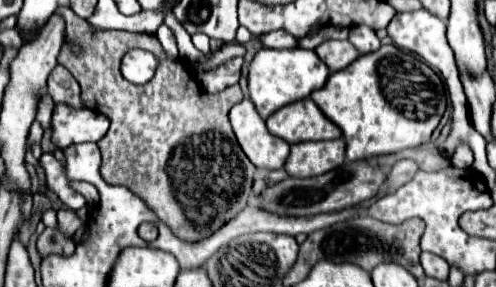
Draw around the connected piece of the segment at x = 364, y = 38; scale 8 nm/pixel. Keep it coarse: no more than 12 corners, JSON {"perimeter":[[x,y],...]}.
{"perimeter":[[352,26],[348,38],[360,54],[380,48],[376,32]]}

